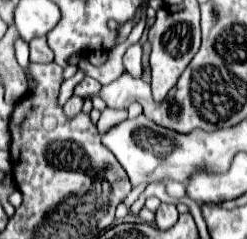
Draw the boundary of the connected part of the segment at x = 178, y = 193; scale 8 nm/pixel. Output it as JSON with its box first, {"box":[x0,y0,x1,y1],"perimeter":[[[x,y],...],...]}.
{"box":[165,181,185,199],"perimeter":[[[167,181],[165,183],[165,191],[173,199],[183,199],[185,197],[185,185],[183,183],[177,183],[177,181]]]}

